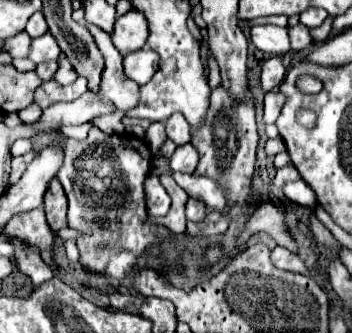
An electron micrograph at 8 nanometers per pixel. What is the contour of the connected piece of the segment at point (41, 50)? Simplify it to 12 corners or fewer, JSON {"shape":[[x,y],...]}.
{"shape":[[50,32],[32,40],[34,64],[58,60],[60,48]]}

